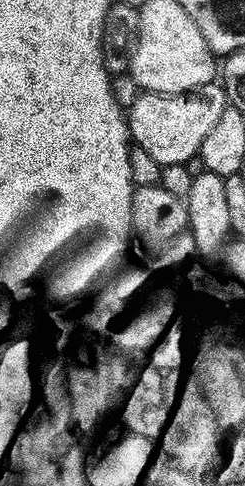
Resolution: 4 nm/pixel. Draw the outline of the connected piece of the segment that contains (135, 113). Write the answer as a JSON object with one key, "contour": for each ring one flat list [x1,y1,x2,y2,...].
{"contour":[[204,87,201,89,195,89,192,93,186,93,185,95,181,95,180,97,149,97,146,95,139,95,136,99,130,102,129,106,125,106,121,109,121,115,123,115,123,121,121,117,121,125,127,128,127,133,131,136,130,144,134,147,140,148,145,151,146,154,150,156,159,166,171,165,171,164,181,164,190,162,190,157,194,158,196,154,198,154,199,148,201,147,201,143,205,139,205,135,209,132,209,127,213,123,213,119,217,115,217,111,221,108,221,101,218,101,217,98,214,97,213,94,210,93,210,88]]}

